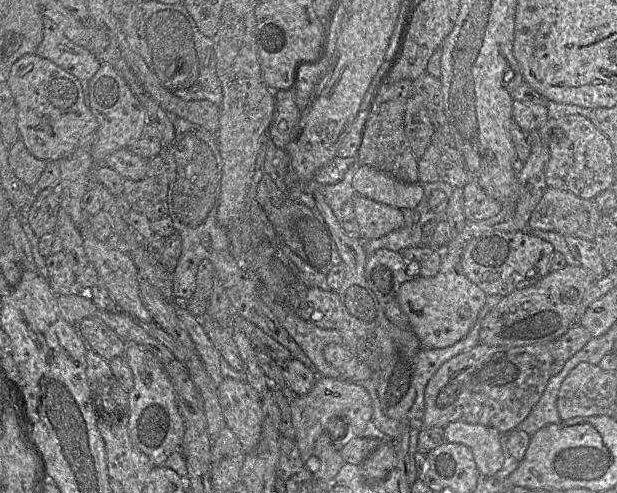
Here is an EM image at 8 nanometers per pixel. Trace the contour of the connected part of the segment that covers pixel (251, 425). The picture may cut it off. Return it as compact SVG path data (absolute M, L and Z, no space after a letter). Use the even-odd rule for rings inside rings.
M230 377L218 384L217 392L226 426L240 440L244 453L251 453L261 436L261 395L246 381Z

